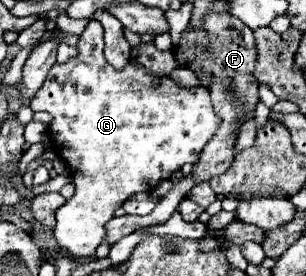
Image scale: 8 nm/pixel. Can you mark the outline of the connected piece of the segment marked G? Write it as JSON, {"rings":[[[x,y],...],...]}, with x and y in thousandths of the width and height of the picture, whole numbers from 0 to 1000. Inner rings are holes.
{"rings":[[[291,76],[252,170],[252,207],[167,243],[141,315],[101,366],[101,395],[154,402],[167,417],[160,475],[173,540],[219,583],[245,670],[245,707],[186,757],[180,866],[219,917],[245,931],[297,931],[343,859],[350,801],[369,793],[369,772],[422,714],[493,692],[513,656],[546,649],[605,591],[637,598],[650,583],[670,518],[716,460],[716,424],[696,409],[676,315],[585,322],[552,279],[480,272],[474,250],[441,228],[415,228],[402,257],[369,250],[337,199],[337,112],[324,76]]]}

